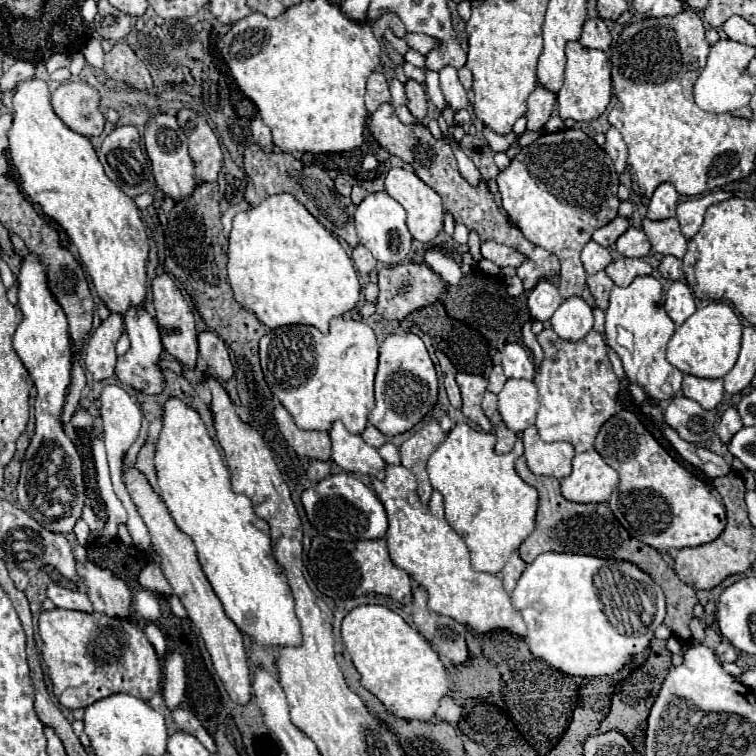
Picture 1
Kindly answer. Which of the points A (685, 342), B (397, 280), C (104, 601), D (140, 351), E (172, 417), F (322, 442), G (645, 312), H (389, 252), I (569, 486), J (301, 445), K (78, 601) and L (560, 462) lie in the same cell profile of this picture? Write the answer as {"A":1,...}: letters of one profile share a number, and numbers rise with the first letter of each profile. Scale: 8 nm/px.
{"A":1,"B":2,"C":3,"D":4,"E":5,"F":6,"G":7,"H":8,"I":9,"J":6,"K":10,"L":11}

